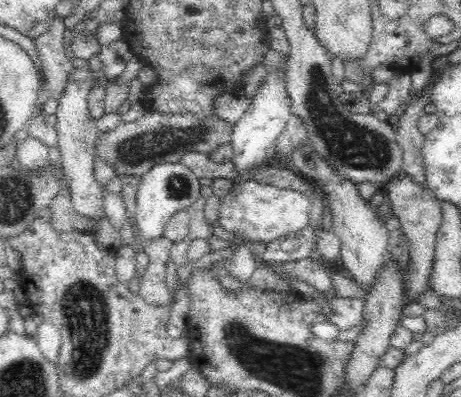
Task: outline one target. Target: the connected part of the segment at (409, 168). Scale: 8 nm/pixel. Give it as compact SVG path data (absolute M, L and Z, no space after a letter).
M415 95L415 99L399 117L399 127L395 132L403 152L402 173L410 175L418 183L424 183L426 175L422 157L425 136L418 128L417 119L424 115L423 110L428 103L430 102L426 98Z

